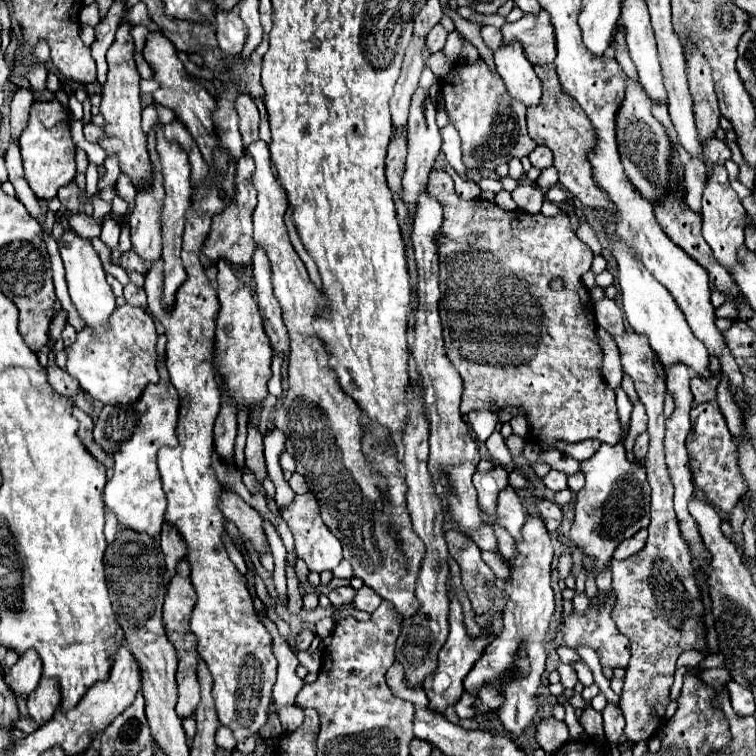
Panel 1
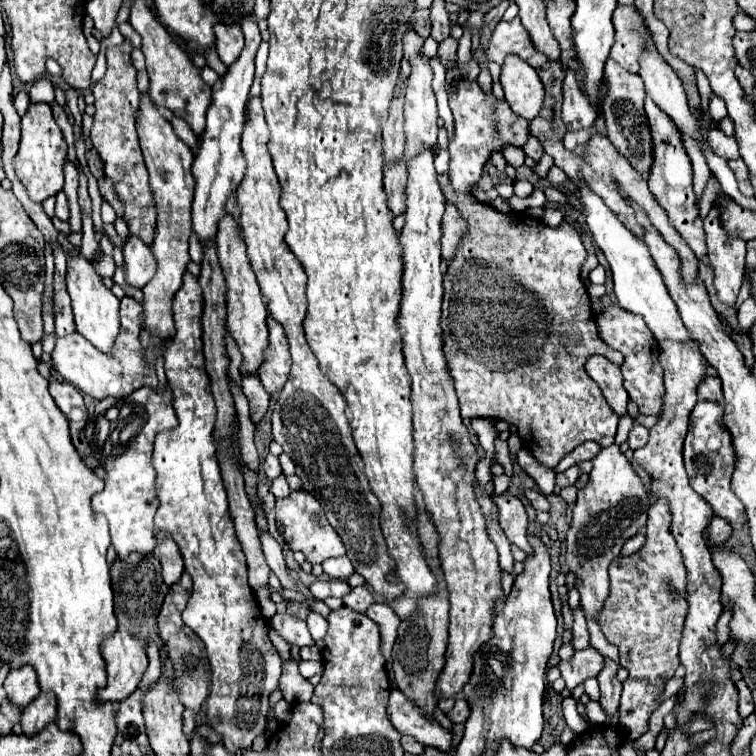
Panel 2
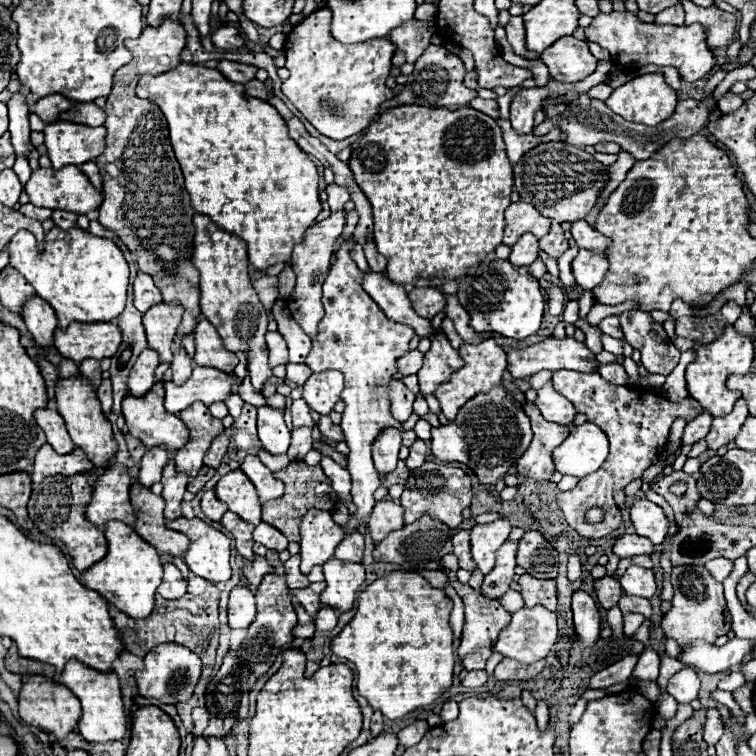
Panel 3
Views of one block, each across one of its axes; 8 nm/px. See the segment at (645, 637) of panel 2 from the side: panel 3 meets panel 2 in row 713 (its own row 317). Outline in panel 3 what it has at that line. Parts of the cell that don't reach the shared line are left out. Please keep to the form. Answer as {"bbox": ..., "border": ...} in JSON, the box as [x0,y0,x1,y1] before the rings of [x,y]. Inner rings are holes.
{"bbox":[620,310,680,376],"border":[[[626,310],[620,314],[624,338],[642,354],[642,366],[650,374],[668,376],[678,364],[680,350],[668,340],[662,324],[654,322],[644,310]]]}

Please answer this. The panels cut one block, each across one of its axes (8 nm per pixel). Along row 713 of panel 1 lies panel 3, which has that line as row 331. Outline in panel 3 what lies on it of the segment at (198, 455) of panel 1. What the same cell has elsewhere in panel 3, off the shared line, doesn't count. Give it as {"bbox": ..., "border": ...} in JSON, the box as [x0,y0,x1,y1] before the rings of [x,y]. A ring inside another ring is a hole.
{"bbox":[192,214,272,393],"border":[[[204,214],[194,216],[194,226],[196,226],[196,236],[194,236],[192,264],[200,270],[202,316],[216,326],[226,350],[242,352],[246,356],[252,386],[254,391],[259,393],[262,384],[272,376],[272,368],[268,366],[266,342],[264,342],[264,334],[268,326],[268,312],[258,300],[252,288],[250,276],[248,276],[246,242],[214,226],[214,222]]]}

